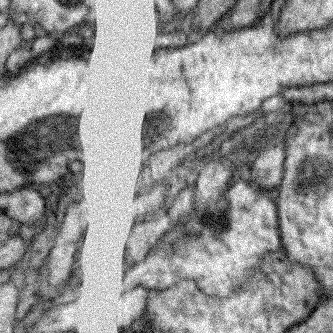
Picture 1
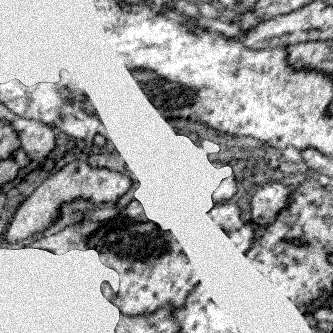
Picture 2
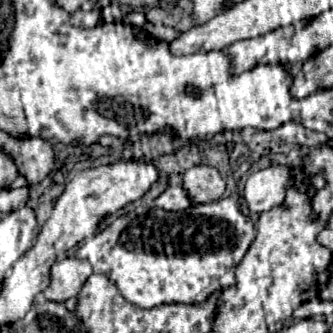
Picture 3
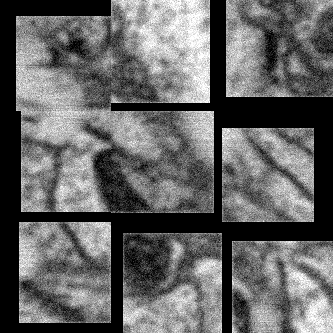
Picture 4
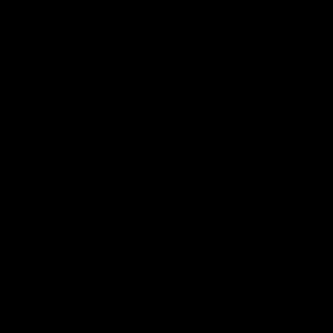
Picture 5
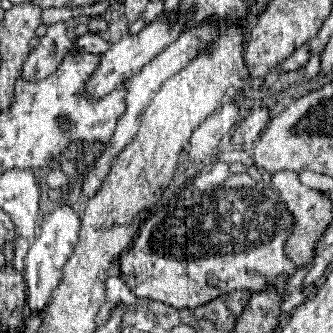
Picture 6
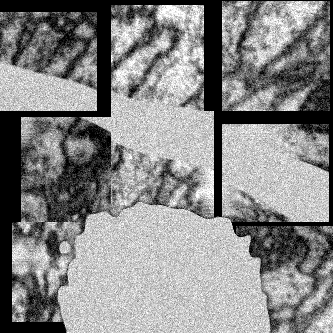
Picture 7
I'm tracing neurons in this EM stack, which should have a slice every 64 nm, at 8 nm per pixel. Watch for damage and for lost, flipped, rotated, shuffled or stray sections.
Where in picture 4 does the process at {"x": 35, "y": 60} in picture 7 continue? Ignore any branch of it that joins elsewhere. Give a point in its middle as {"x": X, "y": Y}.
{"x": 250, "y": 5}

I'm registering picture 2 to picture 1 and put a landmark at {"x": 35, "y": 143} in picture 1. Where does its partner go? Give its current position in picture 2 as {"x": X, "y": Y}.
{"x": 84, "y": 105}

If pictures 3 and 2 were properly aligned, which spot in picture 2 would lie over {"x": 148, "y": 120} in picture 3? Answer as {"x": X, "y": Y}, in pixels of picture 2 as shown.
{"x": 187, "y": 100}

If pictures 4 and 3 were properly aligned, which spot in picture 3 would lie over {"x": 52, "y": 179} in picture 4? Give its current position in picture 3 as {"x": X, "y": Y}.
{"x": 115, "y": 293}

